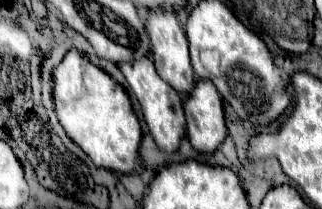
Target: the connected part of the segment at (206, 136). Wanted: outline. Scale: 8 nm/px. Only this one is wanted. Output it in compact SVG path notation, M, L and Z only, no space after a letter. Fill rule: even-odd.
M199 80L183 102L187 120L187 138L199 152L213 152L227 136L223 104L211 80Z

